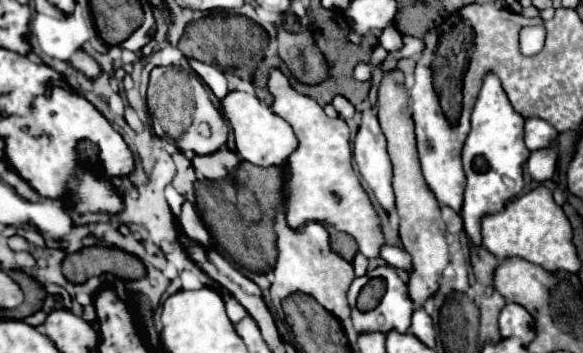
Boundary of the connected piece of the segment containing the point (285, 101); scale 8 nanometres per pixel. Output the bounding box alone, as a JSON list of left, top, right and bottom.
[267,68,385,258]

